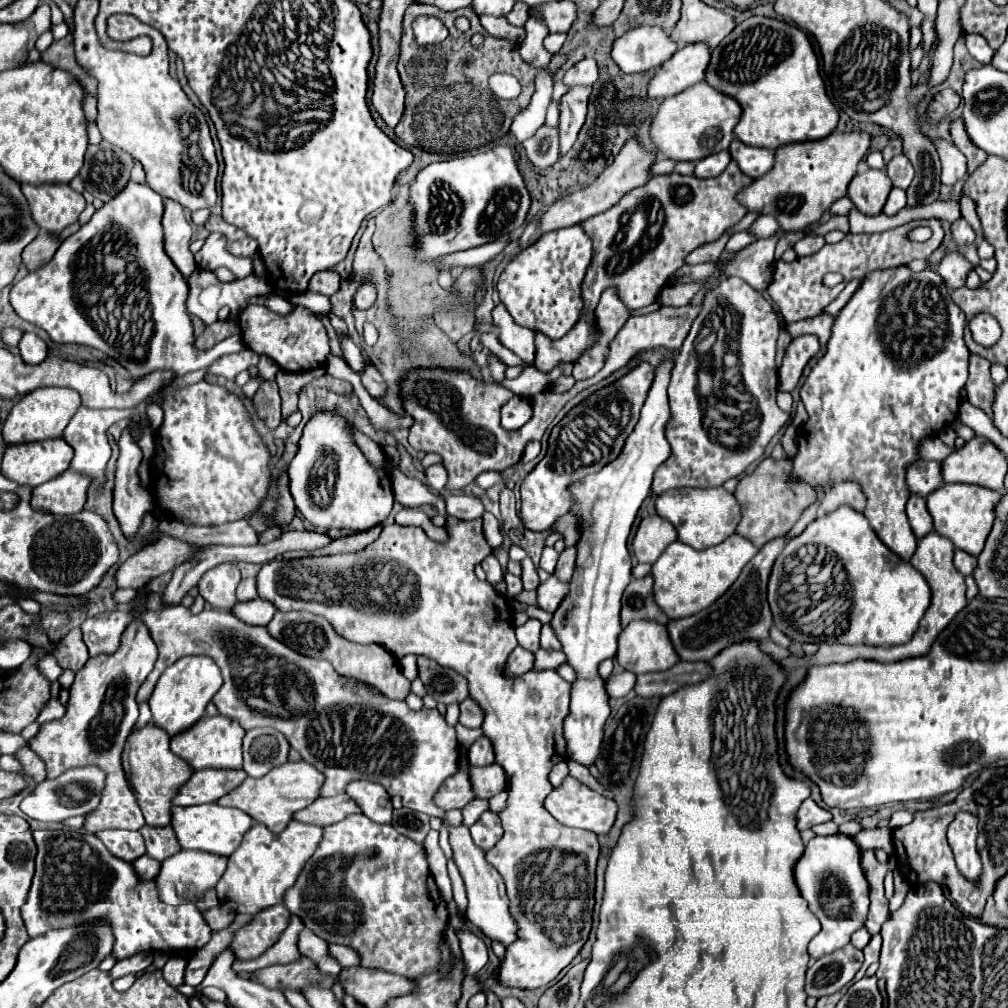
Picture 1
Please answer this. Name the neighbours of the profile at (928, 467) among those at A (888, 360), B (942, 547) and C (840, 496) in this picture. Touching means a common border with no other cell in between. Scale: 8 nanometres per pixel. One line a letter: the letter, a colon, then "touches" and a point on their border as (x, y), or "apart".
A: touches (905, 473)
B: apart
C: apart

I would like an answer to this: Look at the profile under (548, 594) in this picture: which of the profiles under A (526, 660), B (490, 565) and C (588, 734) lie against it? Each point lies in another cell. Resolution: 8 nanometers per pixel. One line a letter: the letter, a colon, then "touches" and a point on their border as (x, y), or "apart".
A: apart
B: apart
C: touches (562, 598)

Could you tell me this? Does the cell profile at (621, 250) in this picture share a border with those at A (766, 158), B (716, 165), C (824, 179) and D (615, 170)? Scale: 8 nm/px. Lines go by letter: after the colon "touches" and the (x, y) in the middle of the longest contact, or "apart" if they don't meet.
A: touches (741, 170)
B: touches (711, 176)
C: touches (737, 200)
D: touches (615, 203)

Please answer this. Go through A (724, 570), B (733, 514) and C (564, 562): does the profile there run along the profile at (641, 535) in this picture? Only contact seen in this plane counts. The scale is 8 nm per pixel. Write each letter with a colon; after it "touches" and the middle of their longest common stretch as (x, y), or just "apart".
A: touches (663, 551)
B: touches (669, 522)
C: apart

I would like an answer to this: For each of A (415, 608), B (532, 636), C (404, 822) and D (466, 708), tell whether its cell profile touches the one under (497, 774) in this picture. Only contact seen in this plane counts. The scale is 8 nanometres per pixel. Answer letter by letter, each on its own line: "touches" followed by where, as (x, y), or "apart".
A: touches (504, 773)
B: apart
C: apart
D: apart

